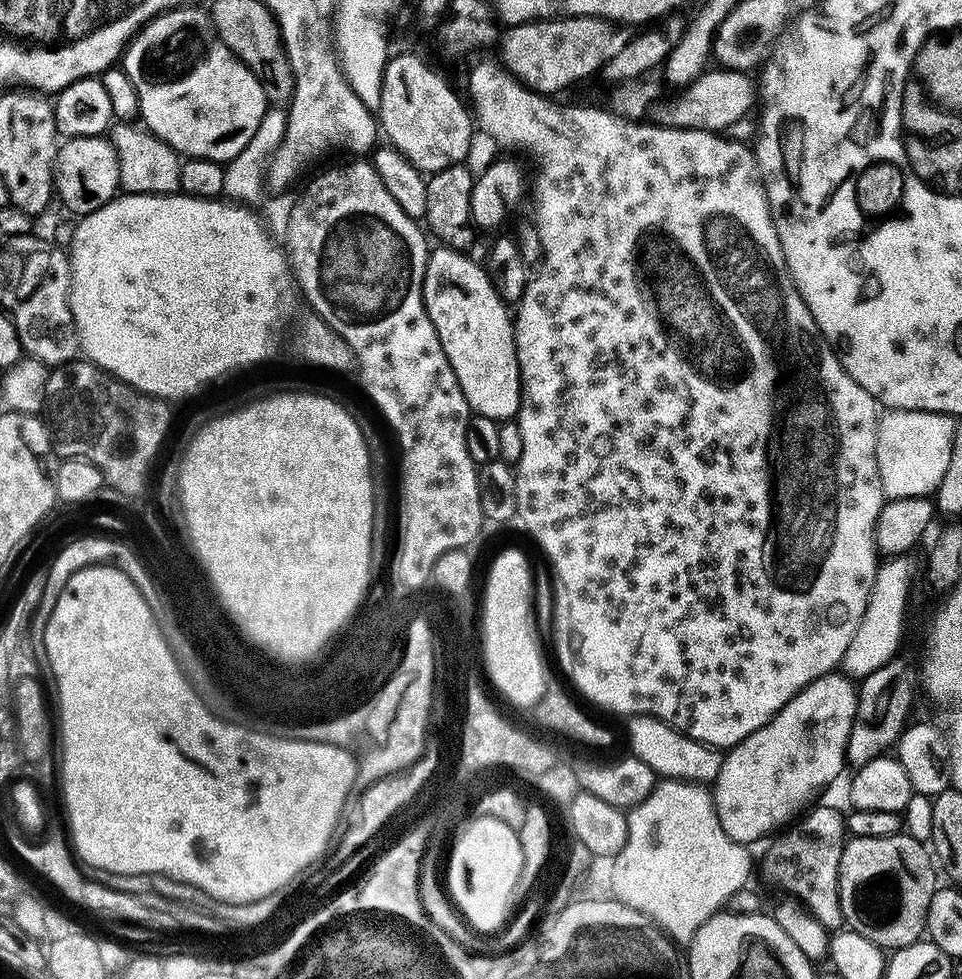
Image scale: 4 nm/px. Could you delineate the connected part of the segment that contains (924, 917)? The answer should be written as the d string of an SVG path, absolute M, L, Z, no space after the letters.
M908 835L849 839L840 859L840 905L847 927L889 953L925 939L930 902L938 891L933 853Z

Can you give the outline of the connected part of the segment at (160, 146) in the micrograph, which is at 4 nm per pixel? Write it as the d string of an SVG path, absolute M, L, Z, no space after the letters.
M116 122L110 129L110 139L118 154L120 186L130 196L174 196L180 192L182 157L162 138L136 122Z

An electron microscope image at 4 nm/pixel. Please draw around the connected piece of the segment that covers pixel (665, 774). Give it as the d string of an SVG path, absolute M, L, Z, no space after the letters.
M634 716L627 724L631 755L646 762L646 766L650 766L650 770L654 770L657 777L665 781L684 780L688 784L715 785L724 765L725 753L721 749L706 746L652 716Z

